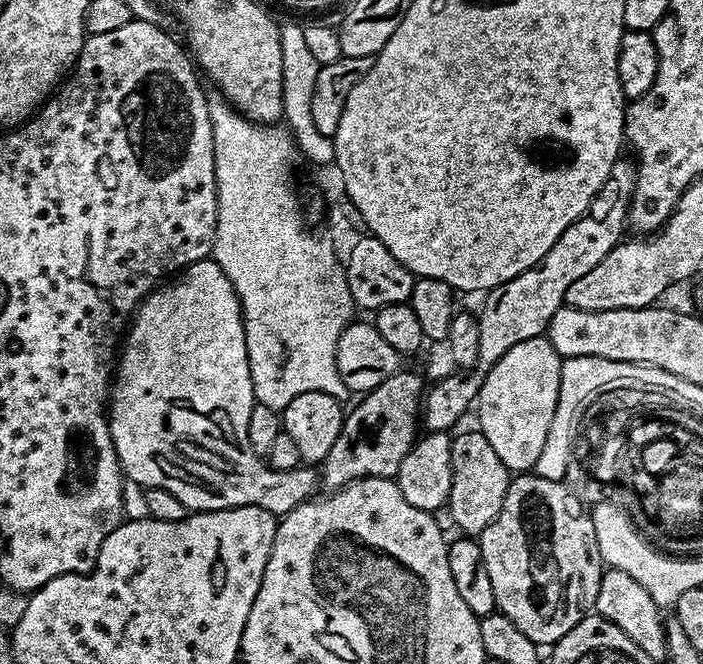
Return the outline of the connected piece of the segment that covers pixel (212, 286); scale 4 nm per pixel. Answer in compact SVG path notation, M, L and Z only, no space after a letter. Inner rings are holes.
M211 258L188 265L175 277L175 280L176 284L165 283L149 292L135 309L134 315L136 317L132 320L132 329L129 330L128 337L124 340L124 353L120 356L120 368L118 364L118 371L115 373L114 383L110 388L110 411L107 413L108 429L112 435L116 456L120 459L123 475L145 489L161 488L163 491L168 491L180 504L183 504L186 509L193 513L221 512L223 508L258 506L262 510L271 512L277 518L284 516L290 510L294 510L298 505L304 503L317 491L317 489L315 490L316 472L307 466L295 468L293 472L277 472L275 468L257 456L255 450L249 448L242 439L242 418L247 418L257 403L256 395L252 389L250 366L248 365L244 318L240 311L240 300L236 297L234 286L230 282L230 278L226 278L222 266L218 266L216 261Z

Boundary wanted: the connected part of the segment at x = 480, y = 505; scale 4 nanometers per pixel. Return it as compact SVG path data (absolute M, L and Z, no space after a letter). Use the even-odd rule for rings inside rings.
M459 432L452 436L452 485L446 512L452 515L453 522L464 531L461 533L465 537L479 538L502 510L510 473L502 458L494 454L494 446L486 442L483 432Z

